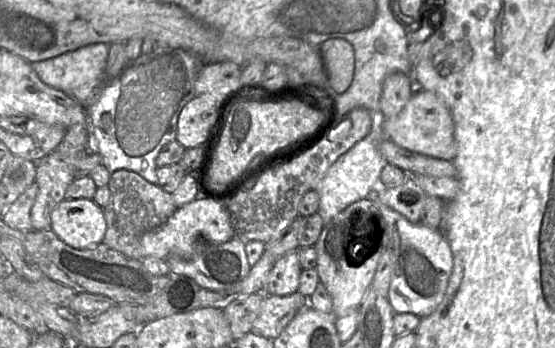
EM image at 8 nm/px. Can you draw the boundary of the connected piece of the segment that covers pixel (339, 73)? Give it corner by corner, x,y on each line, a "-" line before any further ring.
330,38
321,43
319,51
327,72
329,89
334,94
345,92
351,85
354,70
354,48
344,38

